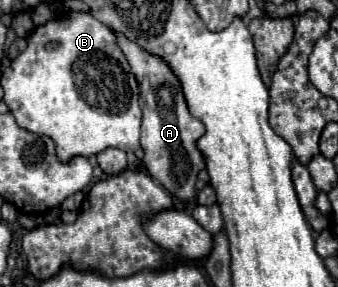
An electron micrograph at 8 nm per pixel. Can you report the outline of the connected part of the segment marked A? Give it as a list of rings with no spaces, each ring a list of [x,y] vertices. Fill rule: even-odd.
[[[117,34],[117,42],[123,54],[127,56],[129,66],[141,90],[139,104],[143,110],[143,122],[141,122],[141,148],[145,150],[143,164],[147,172],[155,176],[155,180],[159,180],[169,190],[171,196],[179,200],[191,200],[195,196],[197,174],[199,170],[205,168],[203,154],[195,146],[197,138],[205,132],[205,126],[189,114],[181,84],[163,60],[141,50],[137,44],[131,44],[131,40],[127,40],[125,36]]]

